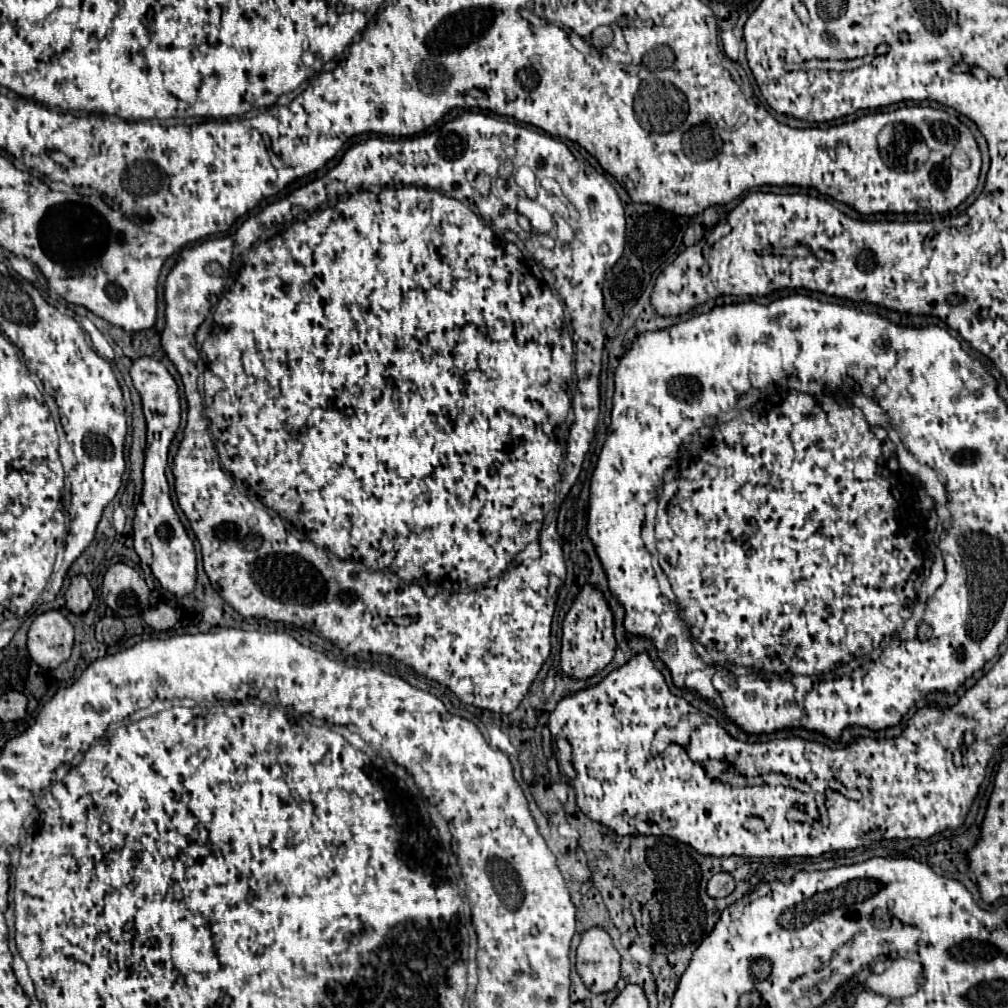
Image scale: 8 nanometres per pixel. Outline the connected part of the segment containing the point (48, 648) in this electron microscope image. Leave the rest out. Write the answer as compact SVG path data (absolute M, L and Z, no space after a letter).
M59 611L39 615L27 635L27 651L43 669L57 669L69 659L73 647L73 627Z

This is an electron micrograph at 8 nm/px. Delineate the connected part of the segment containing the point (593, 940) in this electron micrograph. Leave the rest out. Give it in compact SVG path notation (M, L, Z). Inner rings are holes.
M593 927L583 933L577 947L575 967L593 993L609 993L619 981L619 963L621 957L615 951L611 937L601 927Z

